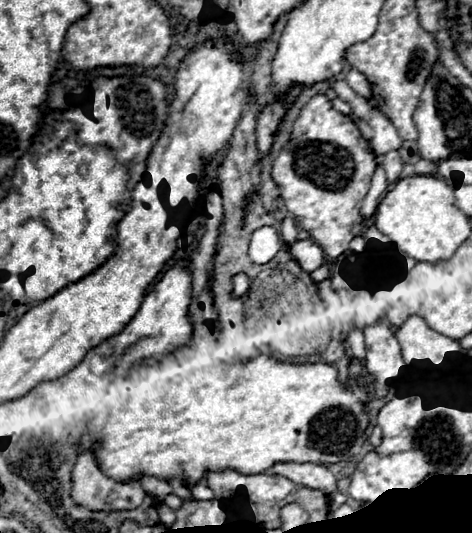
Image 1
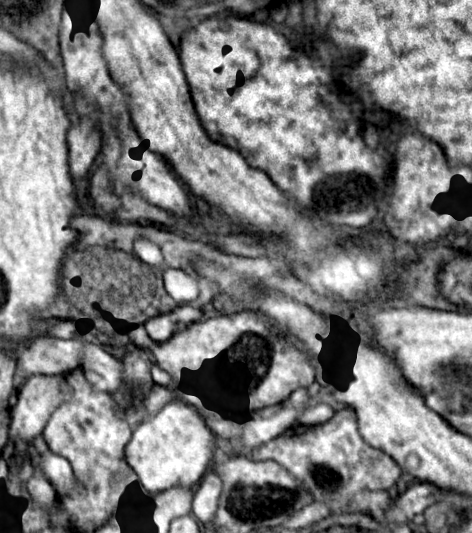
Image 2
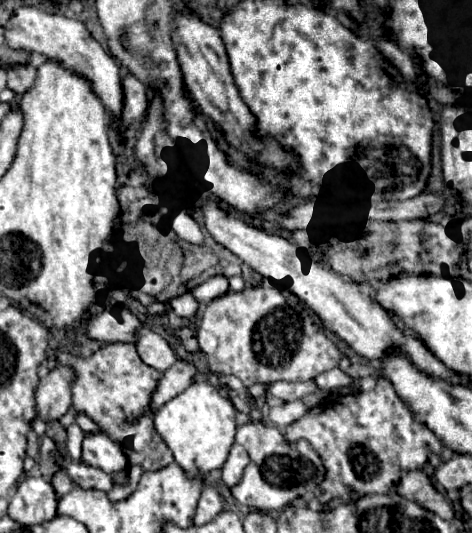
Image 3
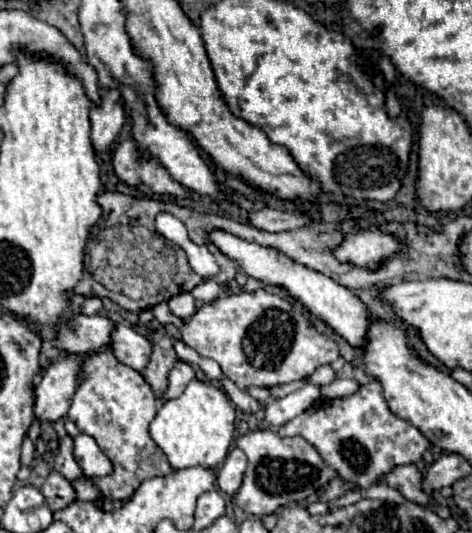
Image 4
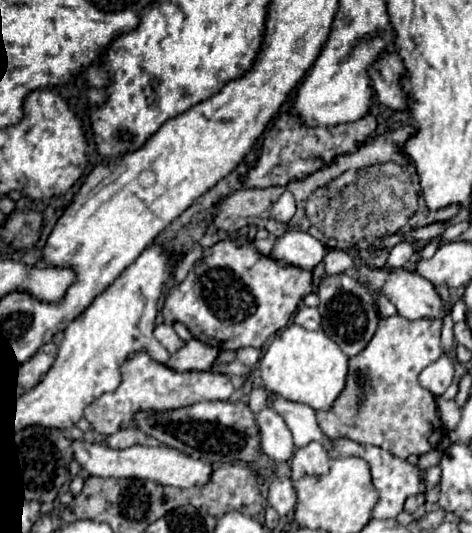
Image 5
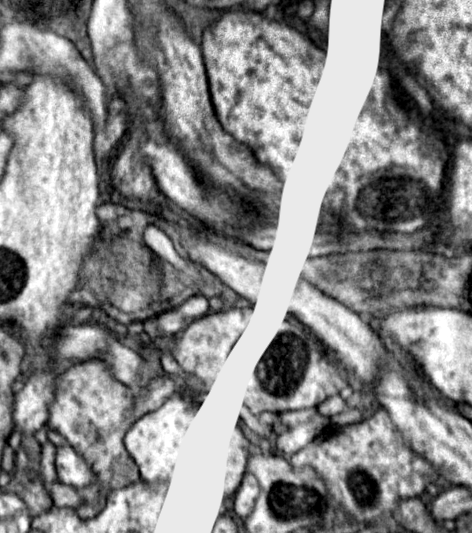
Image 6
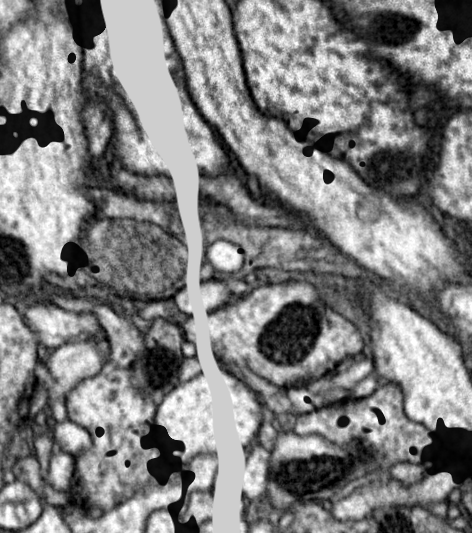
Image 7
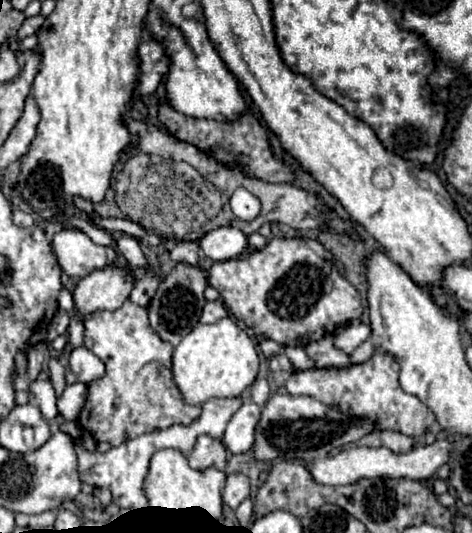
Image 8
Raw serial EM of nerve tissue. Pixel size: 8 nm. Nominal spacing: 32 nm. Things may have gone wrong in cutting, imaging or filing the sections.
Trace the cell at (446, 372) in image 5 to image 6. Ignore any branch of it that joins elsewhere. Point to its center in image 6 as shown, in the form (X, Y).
(71, 469)

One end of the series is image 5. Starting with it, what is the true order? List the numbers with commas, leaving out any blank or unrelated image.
5, 8, 7, 1, 2, 4, 6, 3

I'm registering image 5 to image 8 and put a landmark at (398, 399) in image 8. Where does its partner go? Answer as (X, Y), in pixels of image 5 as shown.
(122, 397)

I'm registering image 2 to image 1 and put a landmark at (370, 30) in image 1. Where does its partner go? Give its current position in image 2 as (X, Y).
(366, 439)

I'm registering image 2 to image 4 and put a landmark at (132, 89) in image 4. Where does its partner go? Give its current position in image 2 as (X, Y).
(111, 112)

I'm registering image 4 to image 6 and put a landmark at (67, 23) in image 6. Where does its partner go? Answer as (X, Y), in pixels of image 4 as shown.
(57, 12)

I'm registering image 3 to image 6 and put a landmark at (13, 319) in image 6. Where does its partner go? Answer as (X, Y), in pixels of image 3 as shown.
(36, 303)

